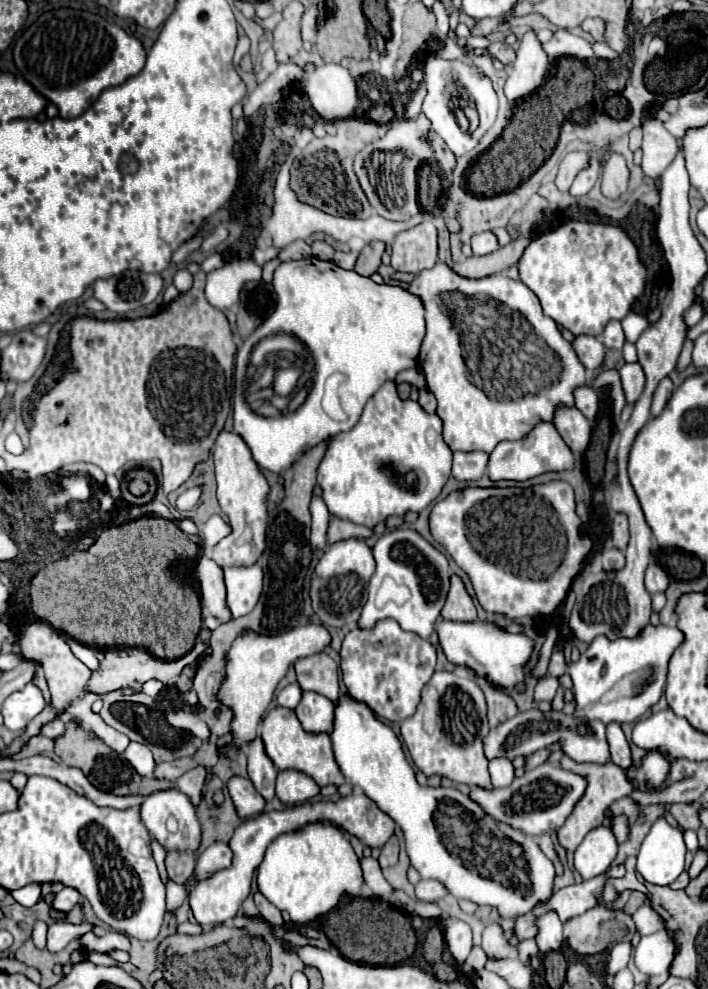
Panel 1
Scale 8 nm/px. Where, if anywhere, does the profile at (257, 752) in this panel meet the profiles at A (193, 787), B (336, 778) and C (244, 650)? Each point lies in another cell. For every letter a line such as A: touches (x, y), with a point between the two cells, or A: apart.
A: apart
B: touches (267, 755)
C: touches (252, 740)

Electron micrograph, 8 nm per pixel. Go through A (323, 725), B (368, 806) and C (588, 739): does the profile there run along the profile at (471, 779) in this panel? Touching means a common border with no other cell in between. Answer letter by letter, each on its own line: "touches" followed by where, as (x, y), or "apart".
A: apart
B: apart
C: touches (482, 745)

